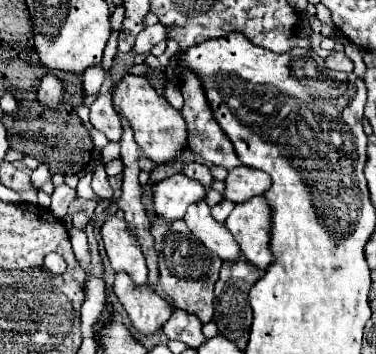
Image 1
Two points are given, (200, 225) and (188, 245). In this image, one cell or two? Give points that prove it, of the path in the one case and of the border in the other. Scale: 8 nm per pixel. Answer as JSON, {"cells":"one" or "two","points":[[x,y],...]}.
{"cells":"two","points":[[183,218],[189,231],[214,256],[220,257],[224,264]]}

